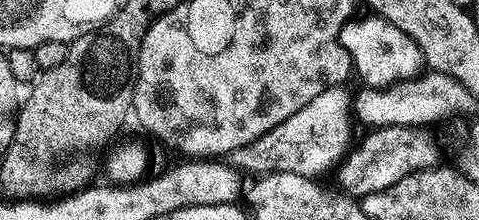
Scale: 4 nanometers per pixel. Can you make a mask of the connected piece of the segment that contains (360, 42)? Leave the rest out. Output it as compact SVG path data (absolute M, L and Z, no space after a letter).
M366 16L348 21L339 33L339 43L345 46L347 54L351 56L354 72L357 77L359 73L362 84L372 89L381 89L397 81L409 81L412 77L418 77L425 65L419 44L409 35L405 35L401 27L393 27L393 23L383 17Z

